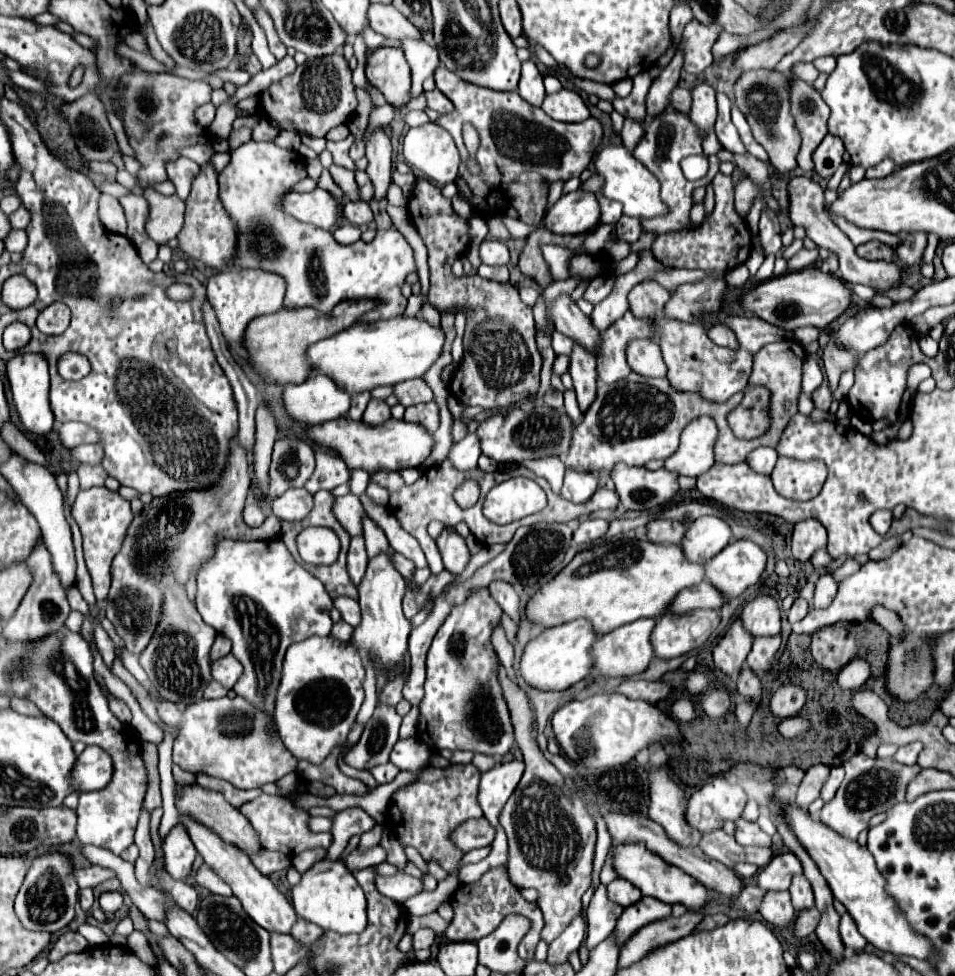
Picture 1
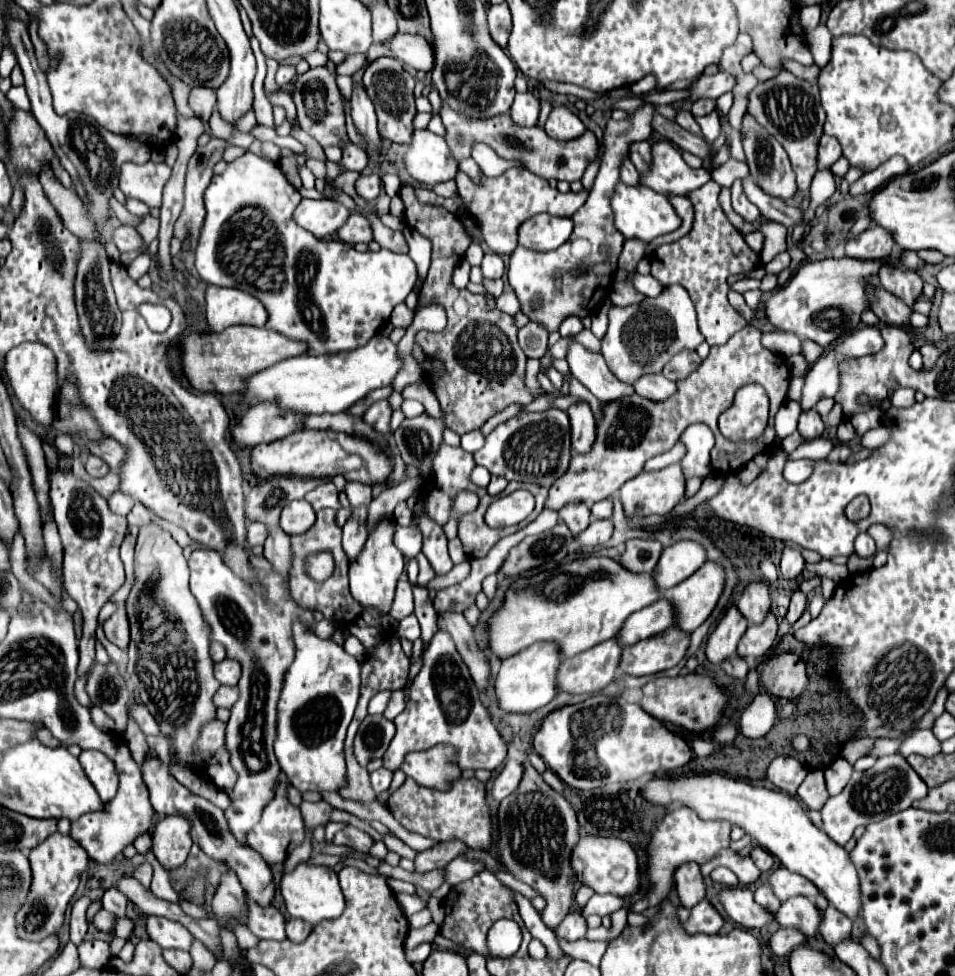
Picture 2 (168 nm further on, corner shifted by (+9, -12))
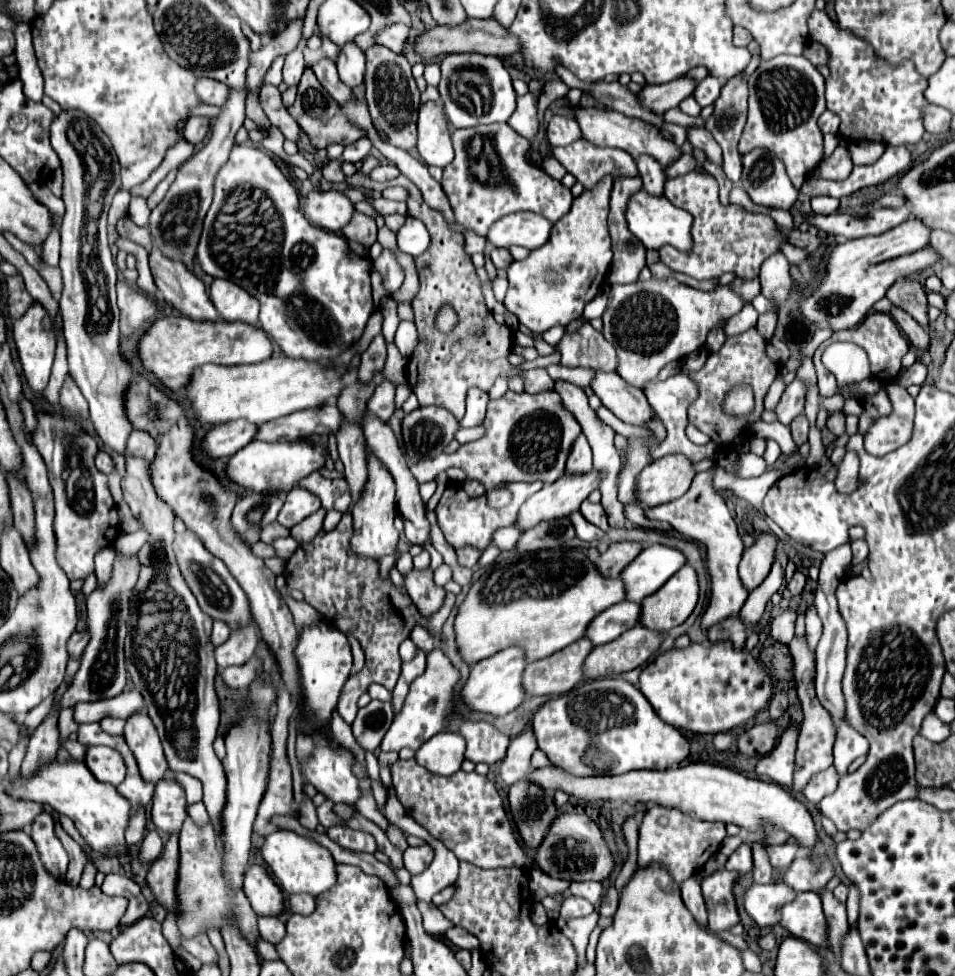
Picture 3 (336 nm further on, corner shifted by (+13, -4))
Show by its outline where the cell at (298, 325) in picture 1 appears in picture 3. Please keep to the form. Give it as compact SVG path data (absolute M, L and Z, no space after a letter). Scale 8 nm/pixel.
M167 316L153 322L139 342L139 356L147 370L151 370L169 390L185 390L193 378L195 368L203 364L255 364L273 354L273 342L259 328L245 322L195 322L185 316Z

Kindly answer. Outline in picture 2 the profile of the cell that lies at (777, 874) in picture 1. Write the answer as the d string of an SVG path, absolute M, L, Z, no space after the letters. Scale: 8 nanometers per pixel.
M783 866L777 868L769 876L769 884L773 886L775 896L781 902L785 902L787 898L793 898L793 896L807 896L813 900L819 894L817 886L813 886L807 878L801 878L799 874L793 874L791 870L785 870Z

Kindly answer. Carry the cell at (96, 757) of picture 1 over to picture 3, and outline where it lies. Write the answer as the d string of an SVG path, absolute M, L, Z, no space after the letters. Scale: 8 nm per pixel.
M87 746L85 764L99 782L119 786L125 778L125 764L117 750L109 746Z

